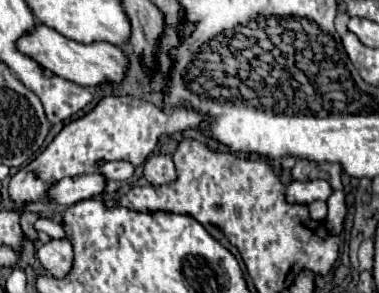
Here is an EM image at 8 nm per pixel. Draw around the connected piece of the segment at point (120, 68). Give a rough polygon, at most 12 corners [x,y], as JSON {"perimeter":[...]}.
{"perimeter":[[37,22],[17,50],[81,86],[119,82],[121,48],[81,44]]}

